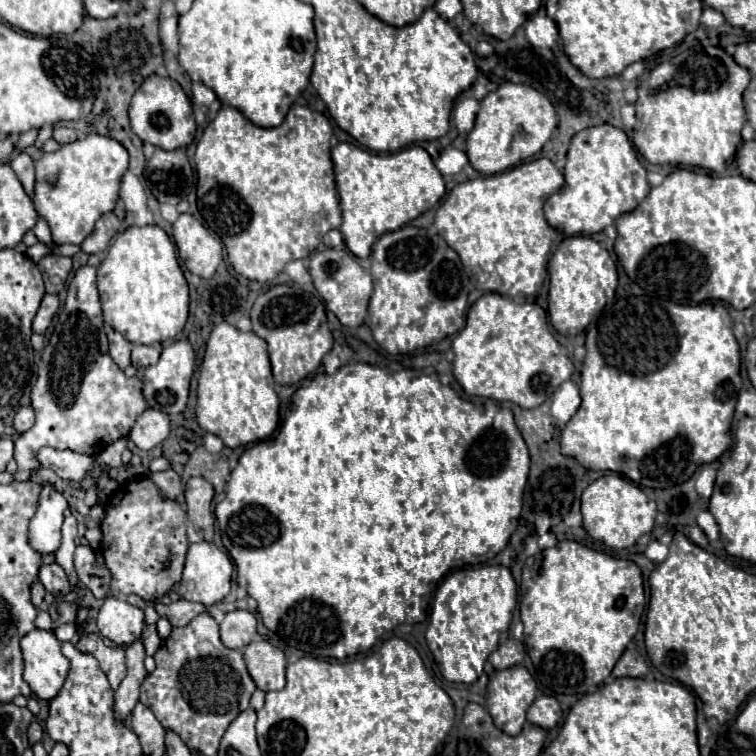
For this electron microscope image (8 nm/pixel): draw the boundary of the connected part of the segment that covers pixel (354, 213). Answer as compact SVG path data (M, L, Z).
M341 142L331 150L337 190L341 198L341 234L357 258L371 254L373 242L391 230L405 226L419 214L431 210L445 194L445 182L431 156L421 146L409 146L395 154L371 154L355 144Z

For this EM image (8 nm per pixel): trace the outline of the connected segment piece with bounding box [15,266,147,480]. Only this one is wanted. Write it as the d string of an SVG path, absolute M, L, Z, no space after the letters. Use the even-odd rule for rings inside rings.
M81 266L67 288L63 312L59 312L49 344L43 350L39 378L31 392L31 406L37 416L35 424L15 438L17 480L29 480L29 474L39 468L39 462L35 462L39 448L51 446L87 456L99 454L115 440L127 436L135 418L147 408L143 382L139 378L127 378L107 354L93 266Z

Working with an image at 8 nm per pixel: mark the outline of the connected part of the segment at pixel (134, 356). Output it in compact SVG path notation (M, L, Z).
M135 344L131 350L131 364L135 368L145 368L151 366L159 360L161 350L157 346L143 346L143 344Z

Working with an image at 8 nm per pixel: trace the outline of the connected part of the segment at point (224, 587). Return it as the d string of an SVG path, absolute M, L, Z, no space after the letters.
M211 542L191 544L189 550L187 550L183 576L181 576L181 582L179 582L179 592L185 600L199 602L199 604L205 604L205 606L213 606L229 594L231 574L233 574L233 564L231 564L229 556L225 552L221 552L215 544L211 544Z

